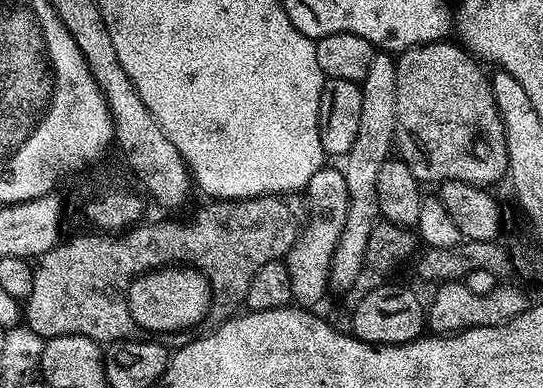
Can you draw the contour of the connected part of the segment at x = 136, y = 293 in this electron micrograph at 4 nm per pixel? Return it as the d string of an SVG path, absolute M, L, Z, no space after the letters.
M164 267L151 270L137 276L131 282L127 293L129 313L143 332L152 335L185 332L195 328L194 325L202 319L204 321L210 314L213 294L207 278L195 268L184 272L173 269L175 268Z

